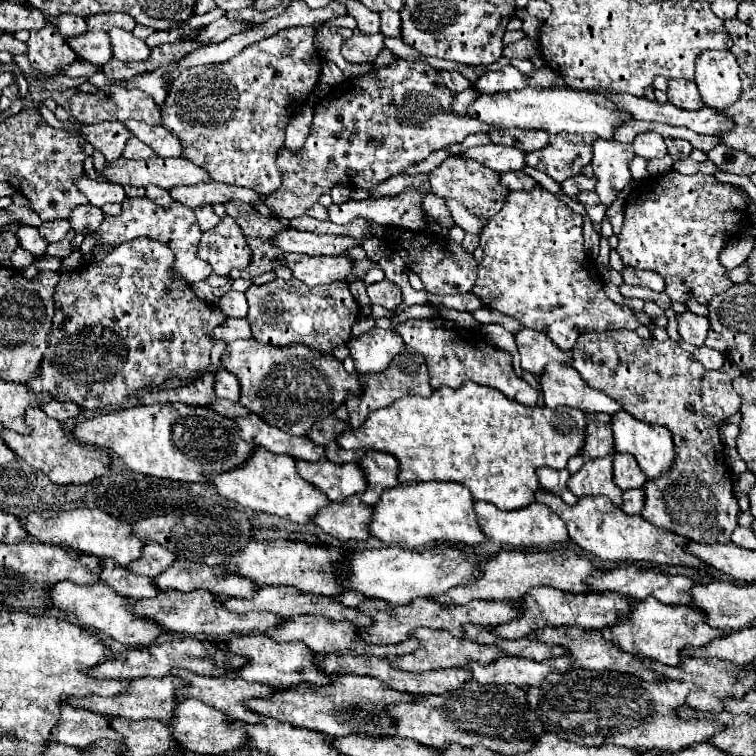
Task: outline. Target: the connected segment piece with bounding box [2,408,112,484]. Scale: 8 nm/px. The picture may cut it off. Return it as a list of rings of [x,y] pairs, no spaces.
[[[28,408],[26,422],[32,426],[30,434],[4,430],[2,438],[24,462],[34,466],[36,470],[42,470],[54,484],[88,484],[94,478],[110,474],[112,460],[108,452],[98,450],[94,446],[78,444],[72,436],[68,436],[64,426],[58,420],[48,418],[42,408]]]

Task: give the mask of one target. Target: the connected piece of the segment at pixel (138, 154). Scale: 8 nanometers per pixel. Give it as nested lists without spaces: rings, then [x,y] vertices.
[[[132,138],[130,144],[126,146],[124,150],[124,156],[126,158],[134,158],[134,160],[140,160],[140,158],[152,158],[154,156],[154,150],[150,150],[144,142],[140,142],[138,138]]]

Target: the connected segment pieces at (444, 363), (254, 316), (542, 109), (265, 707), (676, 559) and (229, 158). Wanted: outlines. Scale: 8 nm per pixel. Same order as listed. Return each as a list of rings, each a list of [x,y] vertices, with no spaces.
[[[442,318],[402,322],[402,324],[398,324],[398,334],[406,340],[406,344],[410,344],[416,352],[420,352],[424,356],[428,372],[430,372],[432,388],[440,388],[440,386],[460,388],[466,380],[472,380],[476,384],[498,388],[508,398],[522,402],[526,406],[534,406],[538,400],[538,390],[534,386],[530,386],[526,380],[516,376],[516,372],[512,370],[510,356],[506,352],[502,352],[494,346],[488,346],[488,356],[484,356],[484,352],[480,352],[474,344],[466,342],[452,328],[448,328]]]
[[[276,278],[262,286],[250,286],[246,290],[246,298],[250,304],[246,320],[252,326],[252,336],[272,346],[304,344],[320,352],[332,352],[338,344],[350,338],[350,326],[360,314],[360,306],[350,294],[346,282],[310,288],[296,278]]]
[[[554,86],[554,90],[514,90],[514,92],[502,92],[502,94],[482,94],[474,104],[468,106],[468,114],[474,118],[480,118],[482,122],[502,126],[502,128],[538,128],[546,130],[548,134],[558,134],[558,132],[570,132],[570,134],[584,134],[592,132],[598,134],[604,140],[612,140],[614,132],[634,120],[630,114],[624,114],[604,98],[602,94],[592,94],[592,92],[580,92],[572,88],[560,88]]]
[[[348,674],[348,676],[338,676],[338,682],[332,682],[330,686],[322,686],[320,692],[316,688],[304,688],[304,692],[278,690],[270,698],[252,698],[250,702],[246,702],[246,708],[260,716],[272,716],[282,722],[312,728],[316,732],[336,736],[336,738],[348,736],[348,734],[394,736],[392,720],[386,716],[384,708],[388,704],[406,702],[410,698],[412,694],[396,692],[376,678]]]
[[[538,490],[536,496],[538,502],[548,504],[566,524],[570,538],[588,554],[610,560],[610,562],[622,562],[622,560],[648,560],[658,564],[676,564],[676,566],[690,566],[690,568],[704,568],[706,564],[690,554],[686,550],[686,538],[676,536],[672,532],[666,532],[662,528],[652,526],[642,516],[628,516],[622,512],[620,506],[614,506],[610,498],[602,496],[584,496],[578,500],[578,504],[568,506],[560,496],[550,494],[546,490]]]
[[[324,22],[322,26],[292,26],[292,28],[286,28],[286,30],[278,32],[278,34],[274,34],[274,38],[264,38],[262,42],[254,42],[252,46],[242,50],[242,54],[234,56],[228,62],[194,66],[194,68],[182,70],[180,76],[170,84],[170,92],[166,96],[166,104],[162,106],[162,126],[168,128],[172,134],[176,134],[180,138],[180,142],[184,146],[184,156],[188,160],[192,160],[194,164],[206,168],[216,182],[244,186],[244,188],[258,190],[258,192],[264,192],[264,194],[272,194],[274,190],[278,190],[278,186],[282,186],[282,172],[278,170],[276,158],[278,158],[278,152],[284,148],[284,130],[286,130],[286,126],[288,126],[288,122],[292,118],[292,112],[302,108],[308,102],[308,92],[312,92],[312,88],[318,84],[318,78],[320,78],[320,72],[322,72],[322,58],[318,54],[318,48],[316,48],[314,40],[316,40],[318,30],[322,30],[326,24],[328,22]]]

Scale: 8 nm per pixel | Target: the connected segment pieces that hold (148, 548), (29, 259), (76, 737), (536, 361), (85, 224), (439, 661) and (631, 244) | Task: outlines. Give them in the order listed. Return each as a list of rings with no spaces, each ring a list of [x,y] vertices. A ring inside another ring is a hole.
[[[146,542],[146,546],[142,548],[142,556],[138,558],[138,562],[132,562],[126,570],[134,572],[134,574],[140,574],[140,576],[154,578],[162,570],[166,570],[174,560],[176,560],[176,556],[170,550],[158,546],[156,542]]]
[[[18,246],[11,256],[11,263],[16,269],[23,269],[33,263],[34,256],[25,249]]]
[[[62,704],[60,722],[54,728],[54,740],[60,744],[88,748],[100,738],[122,740],[116,730],[108,726],[108,718],[102,714],[94,714],[84,708],[74,708],[70,704]]]
[[[524,328],[514,336],[520,352],[520,366],[522,370],[532,372],[534,376],[540,376],[546,364],[550,362],[562,362],[562,364],[574,362],[572,352],[560,350],[558,346],[554,346],[554,342],[550,342],[550,338],[546,338],[546,334],[538,330]]]
[[[84,204],[84,206],[78,206],[72,210],[70,224],[72,224],[72,230],[86,236],[86,234],[92,234],[102,224],[102,218],[104,218],[102,208],[92,206],[92,204]]]
[[[418,628],[410,638],[418,638],[420,646],[416,652],[400,656],[400,658],[390,658],[392,666],[398,666],[398,670],[410,670],[410,672],[426,672],[426,670],[440,670],[440,668],[462,668],[468,666],[470,662],[480,662],[480,664],[490,664],[494,662],[500,652],[494,646],[480,646],[470,640],[460,640],[454,638],[450,632],[444,630],[428,630],[428,628]]]
[[[676,170],[664,172],[660,176],[646,178],[626,198],[624,208],[624,226],[618,234],[618,248],[622,262],[636,270],[654,270],[666,280],[666,294],[674,302],[686,302],[690,296],[700,304],[708,304],[712,296],[728,290],[734,282],[728,278],[728,268],[720,262],[720,252],[732,236],[740,232],[744,224],[752,222],[750,218],[750,198],[744,188],[724,184],[710,174],[680,174]]]

